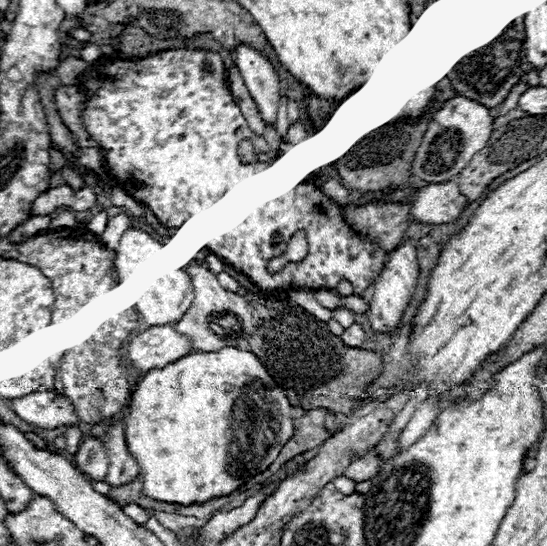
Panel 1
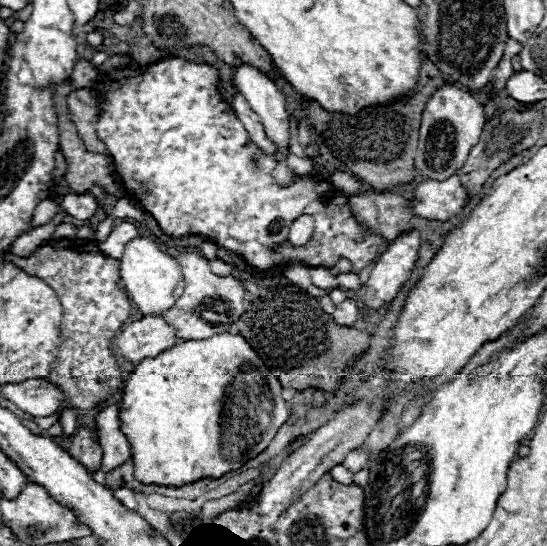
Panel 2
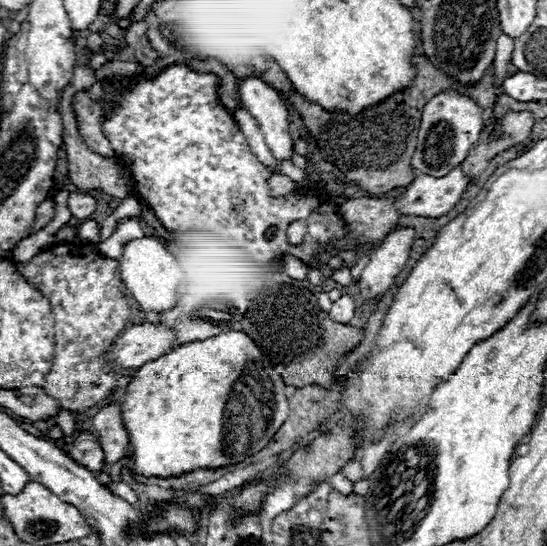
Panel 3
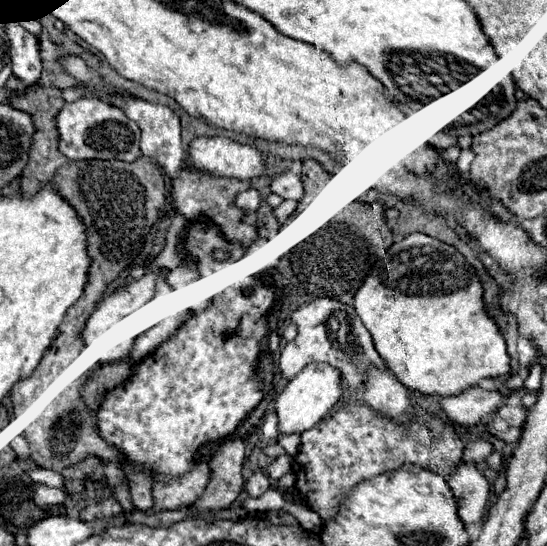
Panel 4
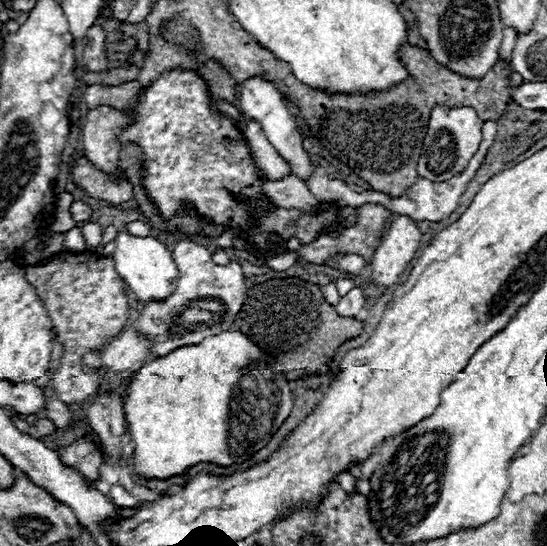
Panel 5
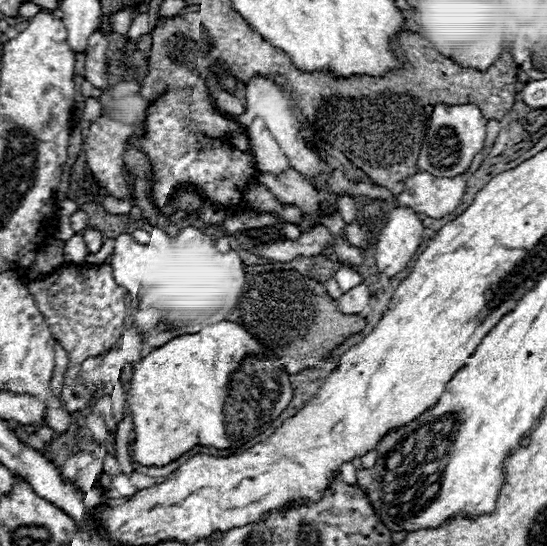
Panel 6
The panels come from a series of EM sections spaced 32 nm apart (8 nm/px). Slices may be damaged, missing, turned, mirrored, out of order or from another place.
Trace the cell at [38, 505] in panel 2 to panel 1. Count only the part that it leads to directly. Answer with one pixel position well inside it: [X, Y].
[41, 531]

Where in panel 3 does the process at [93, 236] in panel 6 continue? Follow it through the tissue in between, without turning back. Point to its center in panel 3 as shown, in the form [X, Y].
[89, 233]

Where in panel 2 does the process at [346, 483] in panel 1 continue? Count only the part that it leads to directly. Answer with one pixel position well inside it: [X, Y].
[342, 476]

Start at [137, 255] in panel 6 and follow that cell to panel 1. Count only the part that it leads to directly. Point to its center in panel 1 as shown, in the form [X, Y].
[162, 292]

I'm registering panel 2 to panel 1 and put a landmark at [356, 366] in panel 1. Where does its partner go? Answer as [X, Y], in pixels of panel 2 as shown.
[345, 345]

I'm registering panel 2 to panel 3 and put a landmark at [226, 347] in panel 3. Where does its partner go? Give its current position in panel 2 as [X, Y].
[220, 350]

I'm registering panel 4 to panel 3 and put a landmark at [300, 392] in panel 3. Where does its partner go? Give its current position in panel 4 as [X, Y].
[397, 227]

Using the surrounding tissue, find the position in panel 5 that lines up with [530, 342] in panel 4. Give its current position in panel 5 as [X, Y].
[158, 505]

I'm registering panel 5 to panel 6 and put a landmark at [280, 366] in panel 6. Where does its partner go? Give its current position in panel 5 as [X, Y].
[281, 373]

